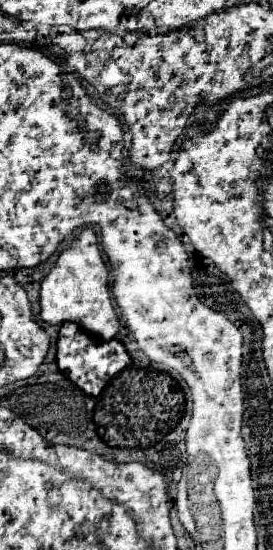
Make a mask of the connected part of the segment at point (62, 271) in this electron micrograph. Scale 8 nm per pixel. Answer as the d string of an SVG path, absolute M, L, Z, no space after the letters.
M87 227L81 231L79 239L75 239L73 245L61 253L55 267L43 279L41 297L39 297L39 305L41 305L39 315L45 323L53 323L53 325L61 325L65 321L77 323L81 325L81 329L89 331L91 335L109 341L119 331L119 319L111 305L111 295L107 285L109 285L109 273L105 261L101 259L97 237L93 229Z

